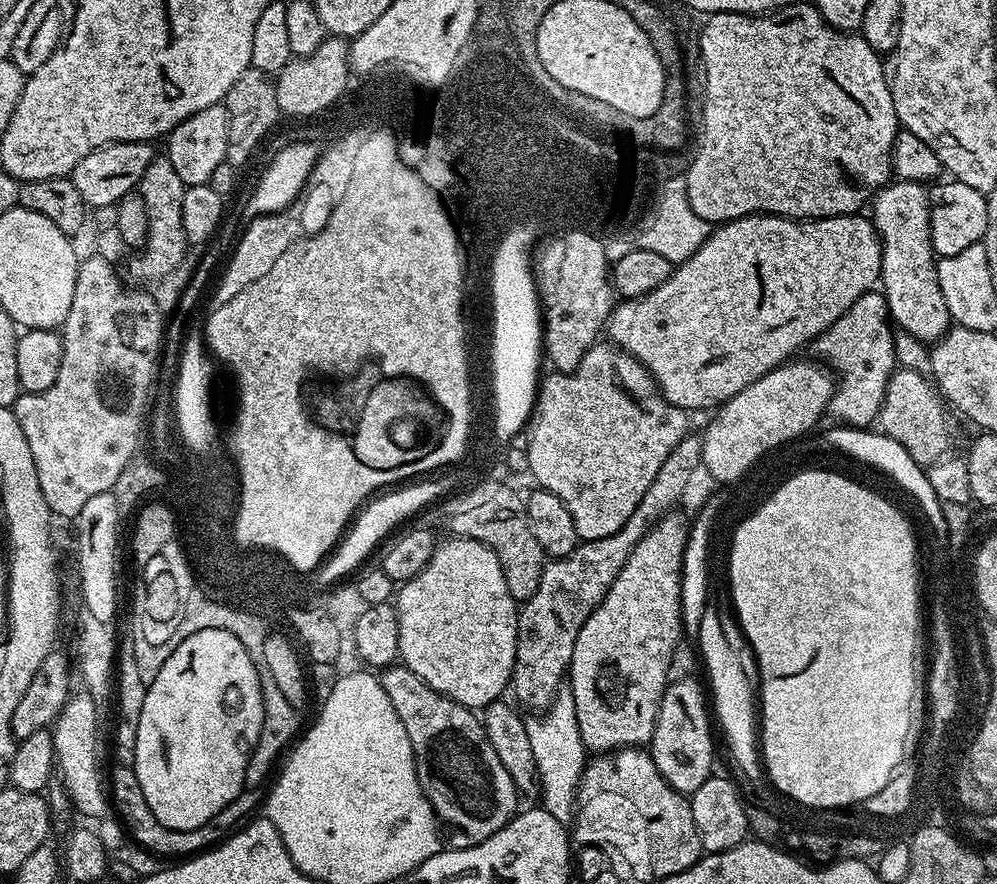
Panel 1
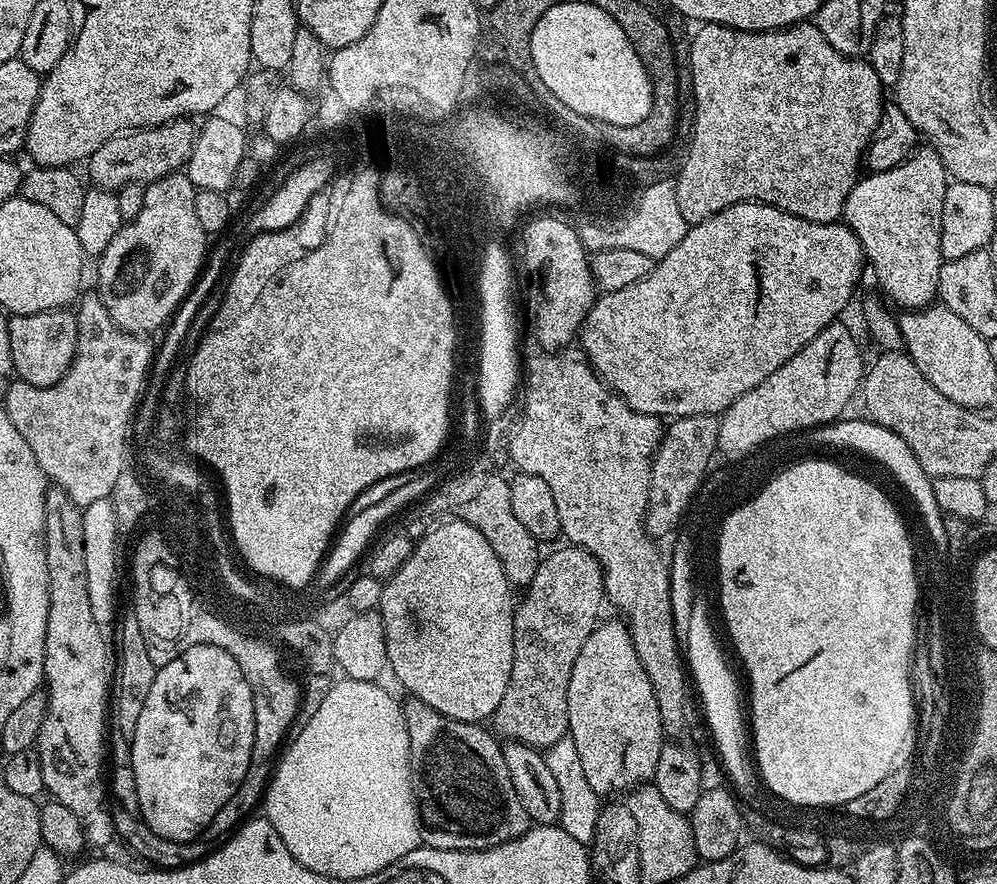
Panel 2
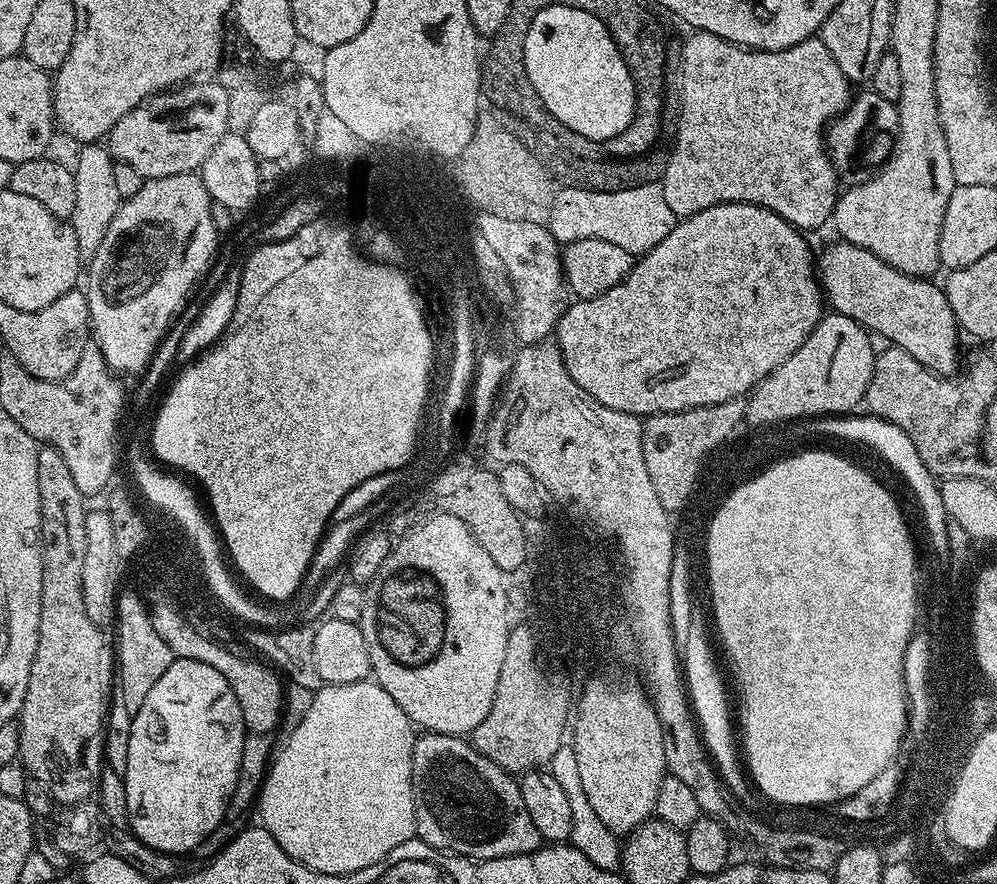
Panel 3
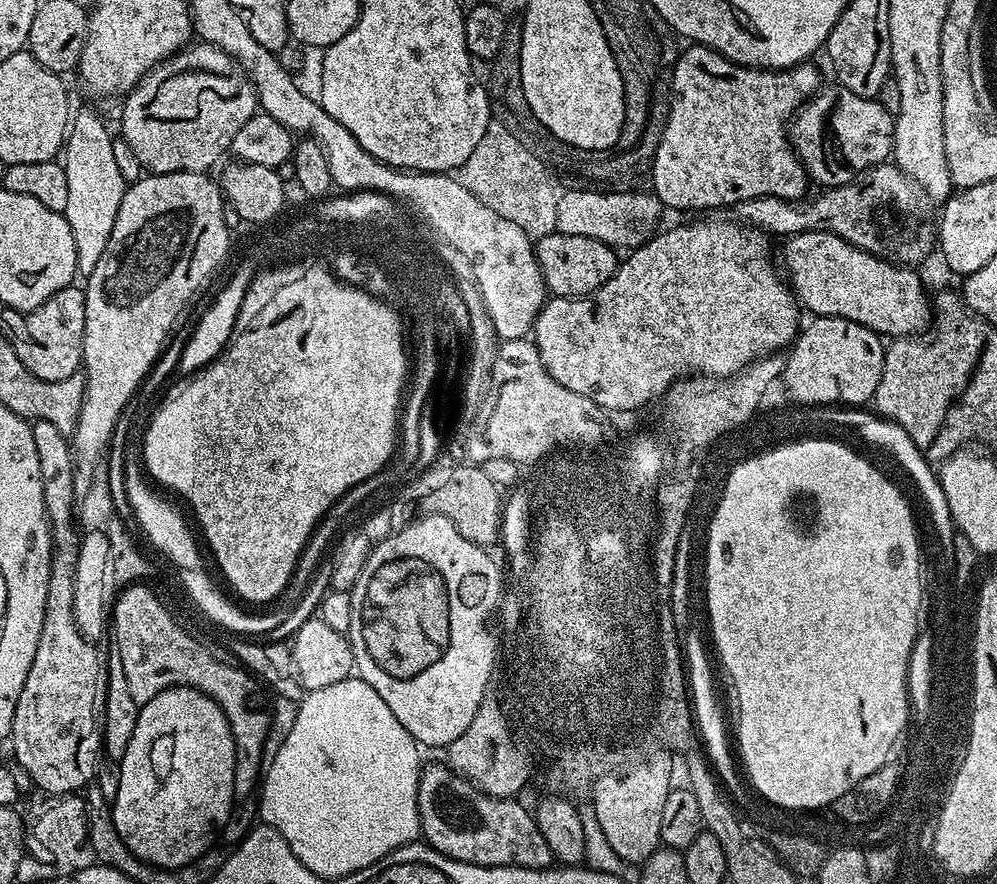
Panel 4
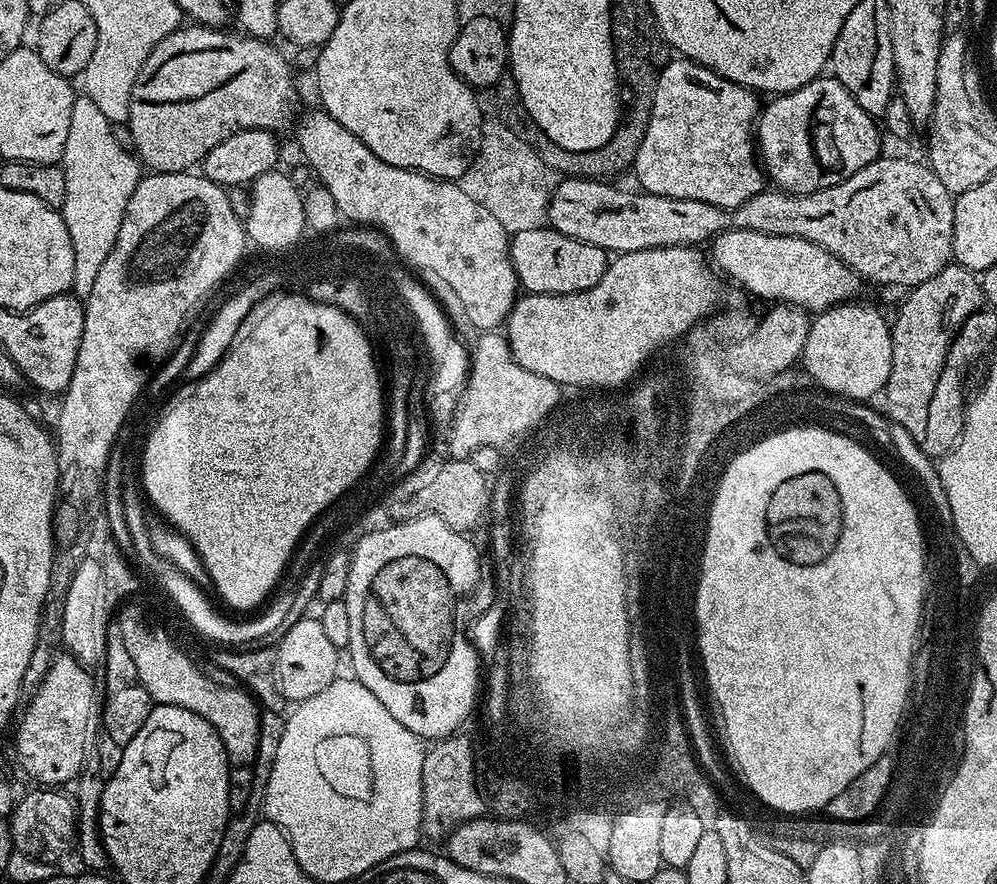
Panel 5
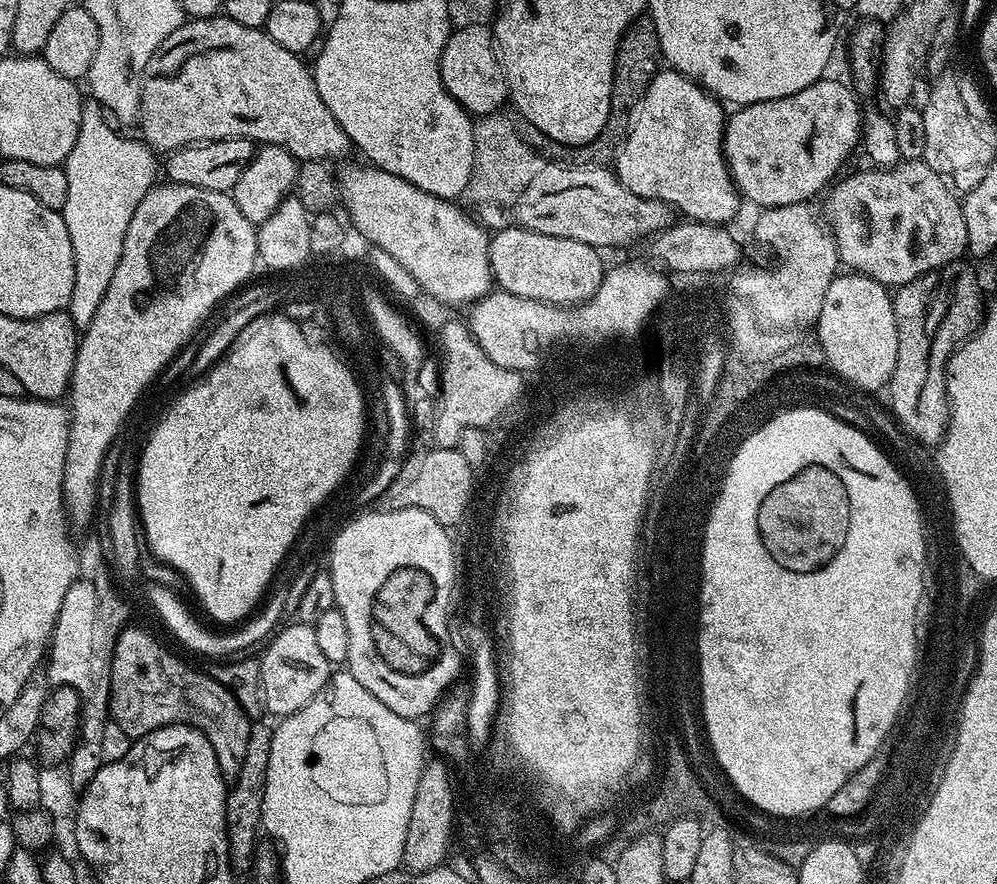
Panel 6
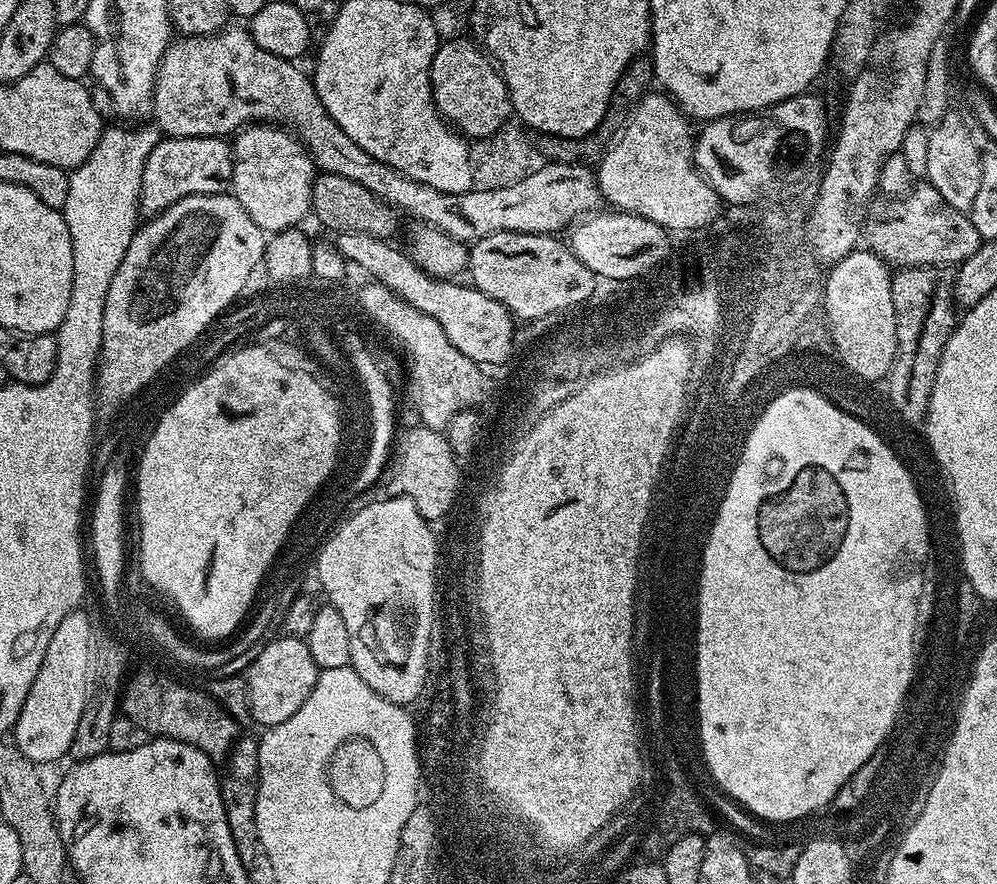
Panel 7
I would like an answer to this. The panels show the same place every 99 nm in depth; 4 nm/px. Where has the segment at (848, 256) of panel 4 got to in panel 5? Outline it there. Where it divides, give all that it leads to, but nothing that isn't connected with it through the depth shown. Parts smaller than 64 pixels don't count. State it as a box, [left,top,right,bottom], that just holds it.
[710,228,862,314]

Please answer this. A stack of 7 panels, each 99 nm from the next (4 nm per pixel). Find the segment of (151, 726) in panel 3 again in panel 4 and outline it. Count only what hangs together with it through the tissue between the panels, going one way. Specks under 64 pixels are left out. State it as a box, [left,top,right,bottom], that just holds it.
[110,685,237,868]

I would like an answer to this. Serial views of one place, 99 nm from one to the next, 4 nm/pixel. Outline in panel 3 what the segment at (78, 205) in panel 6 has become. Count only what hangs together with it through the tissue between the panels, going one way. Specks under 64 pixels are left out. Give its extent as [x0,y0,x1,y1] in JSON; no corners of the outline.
[70,142,122,262]

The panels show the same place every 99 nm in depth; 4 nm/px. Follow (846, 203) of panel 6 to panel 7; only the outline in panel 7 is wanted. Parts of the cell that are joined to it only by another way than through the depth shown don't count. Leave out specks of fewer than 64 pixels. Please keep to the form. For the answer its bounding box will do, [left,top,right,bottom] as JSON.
[866,182,981,269]

